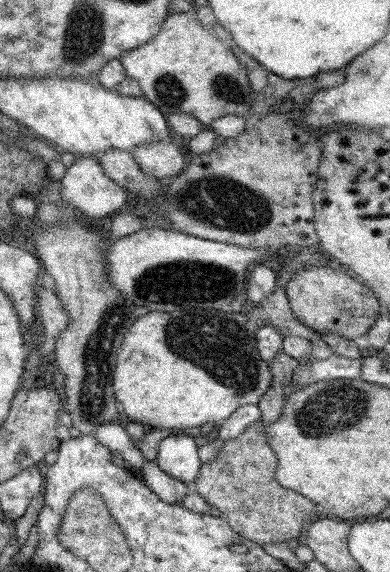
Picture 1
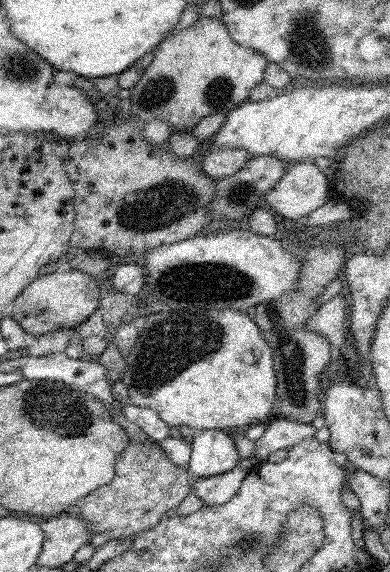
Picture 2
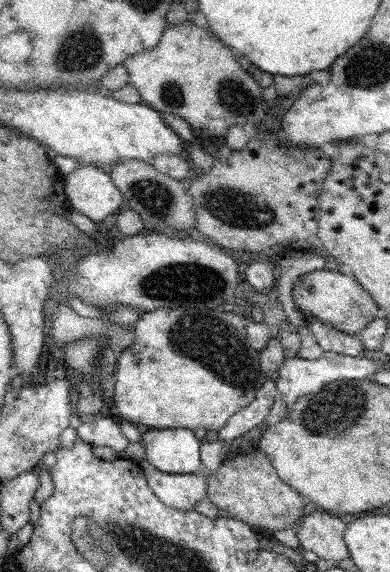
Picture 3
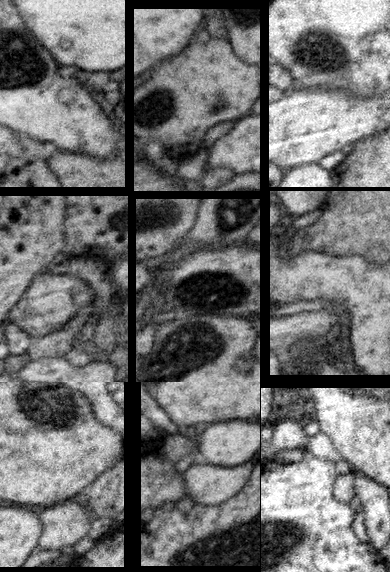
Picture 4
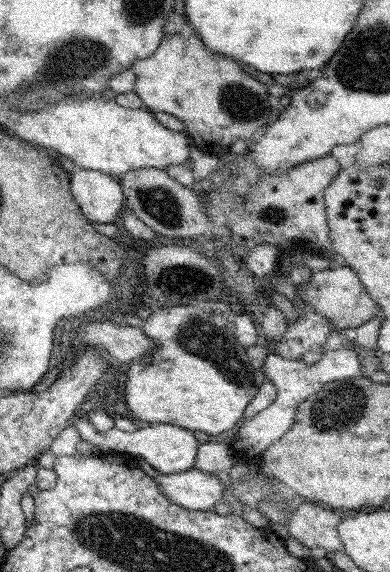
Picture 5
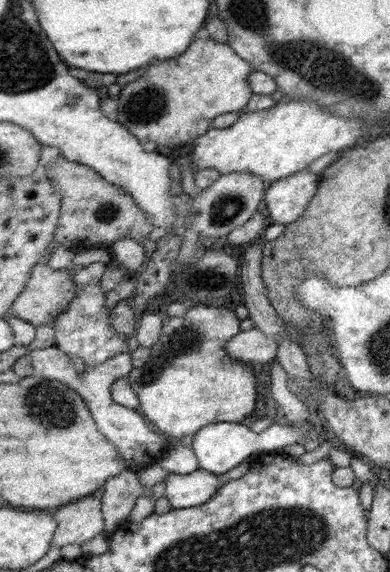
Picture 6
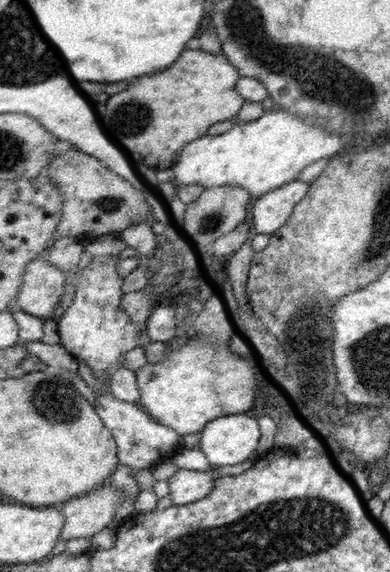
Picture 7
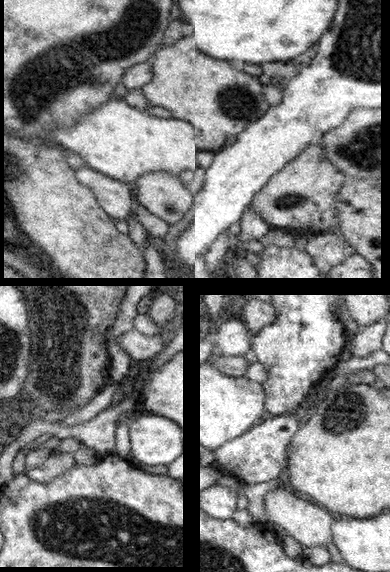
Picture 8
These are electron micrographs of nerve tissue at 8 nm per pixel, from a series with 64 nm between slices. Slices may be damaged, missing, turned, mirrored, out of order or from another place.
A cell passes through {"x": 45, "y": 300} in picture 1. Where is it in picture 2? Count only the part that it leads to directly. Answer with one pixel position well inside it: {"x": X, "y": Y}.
{"x": 329, "y": 320}

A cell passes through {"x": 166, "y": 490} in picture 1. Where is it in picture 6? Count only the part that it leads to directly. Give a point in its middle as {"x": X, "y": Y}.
{"x": 190, "y": 491}

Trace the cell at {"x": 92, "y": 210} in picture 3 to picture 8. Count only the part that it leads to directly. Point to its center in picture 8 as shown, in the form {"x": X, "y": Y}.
{"x": 114, "y": 197}

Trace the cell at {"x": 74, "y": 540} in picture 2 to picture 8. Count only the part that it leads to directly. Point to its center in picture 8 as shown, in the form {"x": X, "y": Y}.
{"x": 310, "y": 525}

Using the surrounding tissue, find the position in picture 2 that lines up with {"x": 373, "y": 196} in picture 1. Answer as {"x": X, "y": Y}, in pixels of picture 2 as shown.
{"x": 16, "y": 196}

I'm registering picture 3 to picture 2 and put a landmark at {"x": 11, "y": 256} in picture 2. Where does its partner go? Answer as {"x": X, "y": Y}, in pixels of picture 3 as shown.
{"x": 378, "y": 256}

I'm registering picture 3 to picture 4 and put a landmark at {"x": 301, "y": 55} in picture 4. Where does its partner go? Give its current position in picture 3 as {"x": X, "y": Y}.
{"x": 96, "y": 59}

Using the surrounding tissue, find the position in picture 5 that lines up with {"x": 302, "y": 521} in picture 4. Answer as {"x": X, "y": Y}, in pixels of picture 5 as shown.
{"x": 87, "y": 515}

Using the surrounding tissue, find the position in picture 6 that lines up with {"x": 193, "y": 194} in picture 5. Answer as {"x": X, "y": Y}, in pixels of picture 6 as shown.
{"x": 196, "y": 194}

